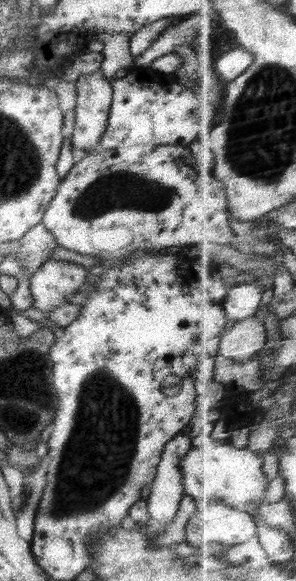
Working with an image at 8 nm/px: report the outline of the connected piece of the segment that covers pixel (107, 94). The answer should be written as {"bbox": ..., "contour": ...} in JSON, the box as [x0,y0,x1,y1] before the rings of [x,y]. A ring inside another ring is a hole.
{"bbox":[73,70,112,153],"contour":[[[101,70],[80,75],[76,82],[73,148],[91,153],[100,150],[99,141],[107,128],[112,103],[112,86]]]}

